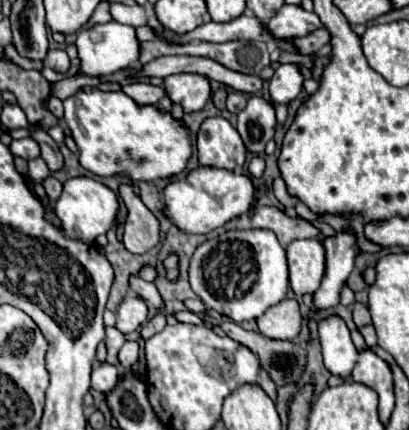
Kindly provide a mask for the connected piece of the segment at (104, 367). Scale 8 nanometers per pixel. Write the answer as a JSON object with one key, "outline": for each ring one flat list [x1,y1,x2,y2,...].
{"outline":[[102,363,98,369,92,371,92,387,106,393,118,381,118,367,112,363]]}

